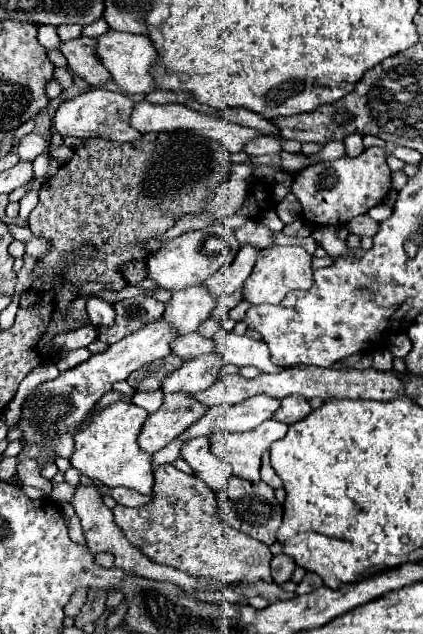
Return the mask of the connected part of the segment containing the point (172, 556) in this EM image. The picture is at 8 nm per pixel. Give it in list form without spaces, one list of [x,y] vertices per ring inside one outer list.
[[[172,464],[154,468],[152,500],[140,508],[116,506],[114,520],[126,538],[152,562],[168,564],[194,578],[214,578],[226,586],[240,582],[272,582],[270,546],[224,524],[218,512],[216,494],[196,476],[184,474]]]

